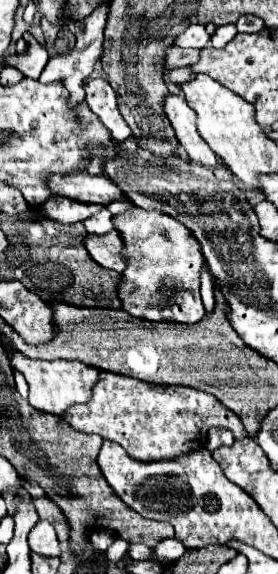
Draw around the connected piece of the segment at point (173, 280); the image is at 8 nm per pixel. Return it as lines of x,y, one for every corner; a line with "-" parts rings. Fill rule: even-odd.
114,200
106,208
114,216
114,229
118,229
122,241
126,243
126,249
122,251
126,259
126,271
122,271
122,279
118,283
118,299
132,317
142,321
174,321
194,325
204,315
210,315
214,311
214,285
208,269
204,267
200,243
186,225
158,209
135,209
137,207
127,200

